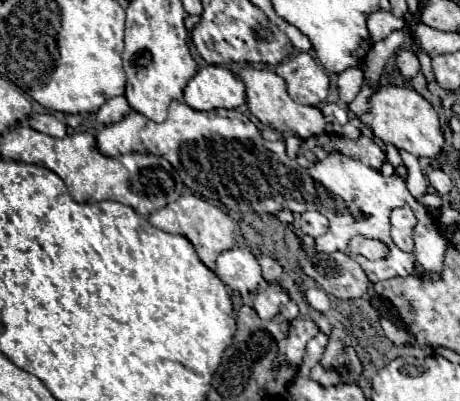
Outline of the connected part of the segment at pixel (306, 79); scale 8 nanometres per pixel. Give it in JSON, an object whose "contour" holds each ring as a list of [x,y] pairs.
{"contour":[[[300,52],[294,58],[278,64],[274,72],[286,80],[288,94],[294,102],[314,106],[322,104],[328,96],[328,76],[308,52]]]}

